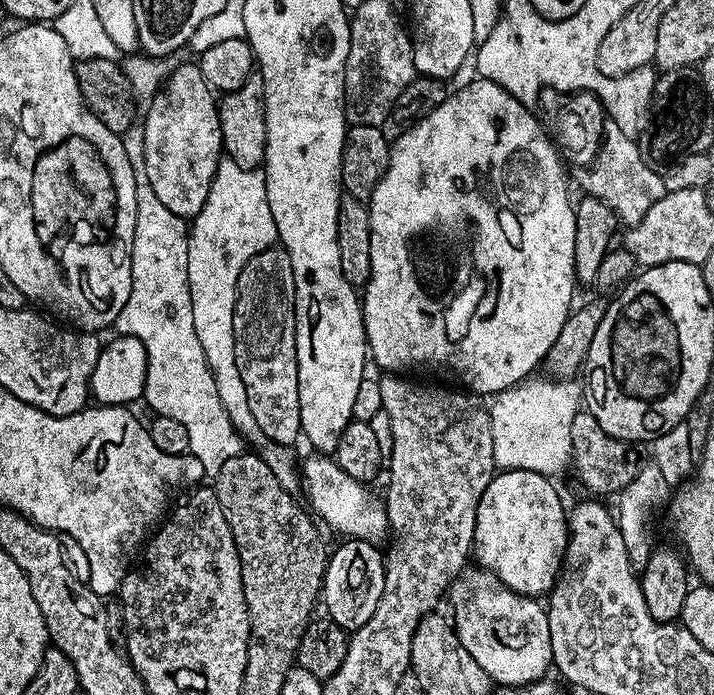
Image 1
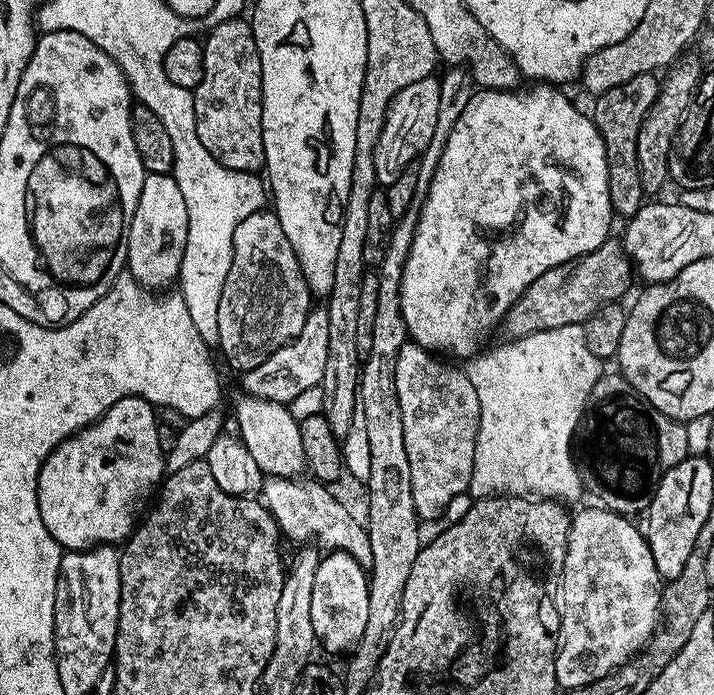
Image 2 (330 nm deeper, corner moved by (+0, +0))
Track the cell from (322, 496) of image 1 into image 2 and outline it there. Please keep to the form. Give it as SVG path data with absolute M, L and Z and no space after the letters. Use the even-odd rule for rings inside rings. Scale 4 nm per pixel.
M240 394L234 412L238 422L238 436L264 475L290 478L305 471L307 461L302 446L300 423L290 414L287 405Z

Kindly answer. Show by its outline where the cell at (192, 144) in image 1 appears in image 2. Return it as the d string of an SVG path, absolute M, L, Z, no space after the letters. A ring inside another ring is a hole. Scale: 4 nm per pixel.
M147 173L142 182L134 218L130 222L126 265L127 271L143 288L168 290L177 283L182 254L186 250L187 229L186 202L182 198L182 190L178 190L176 179L170 174Z

